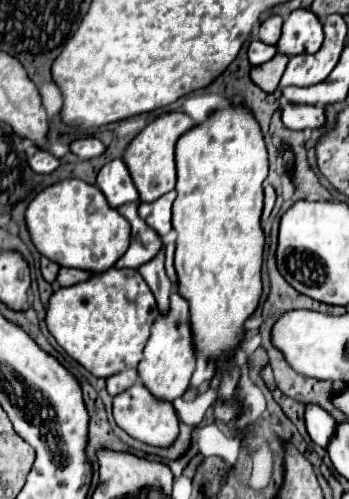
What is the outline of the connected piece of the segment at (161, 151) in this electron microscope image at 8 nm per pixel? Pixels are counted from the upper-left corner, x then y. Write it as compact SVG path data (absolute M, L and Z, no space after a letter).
M169 112L169 114L153 120L147 128L143 128L137 134L137 138L127 146L123 160L131 172L131 178L133 178L137 192L139 192L141 202L153 202L153 200L161 198L163 194L167 194L175 188L175 182L177 182L175 144L185 132L189 132L195 126L197 126L197 122L191 120L187 114Z

